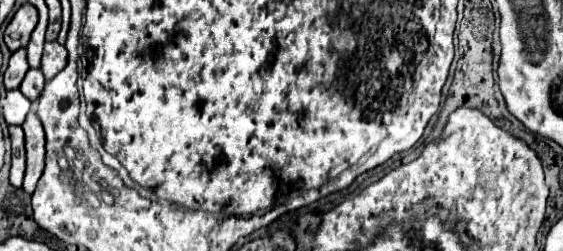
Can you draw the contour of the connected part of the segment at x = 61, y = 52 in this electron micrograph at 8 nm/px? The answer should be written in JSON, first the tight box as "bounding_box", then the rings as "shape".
{"bounding_box":[40,42,66,80],"shape":[[[46,42],[44,56],[42,56],[42,66],[40,66],[46,80],[54,78],[64,66],[66,66],[66,48],[58,42]]]}

